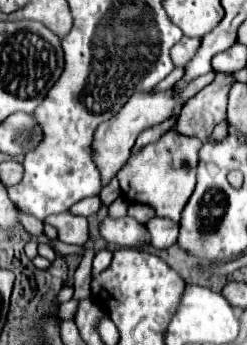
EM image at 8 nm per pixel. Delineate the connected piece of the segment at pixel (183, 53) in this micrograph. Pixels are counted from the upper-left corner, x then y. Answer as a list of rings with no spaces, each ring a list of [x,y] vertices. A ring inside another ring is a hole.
[[[183,36],[173,48],[171,48],[171,58],[175,66],[187,66],[187,62],[197,54],[201,46],[201,38],[187,38]]]

